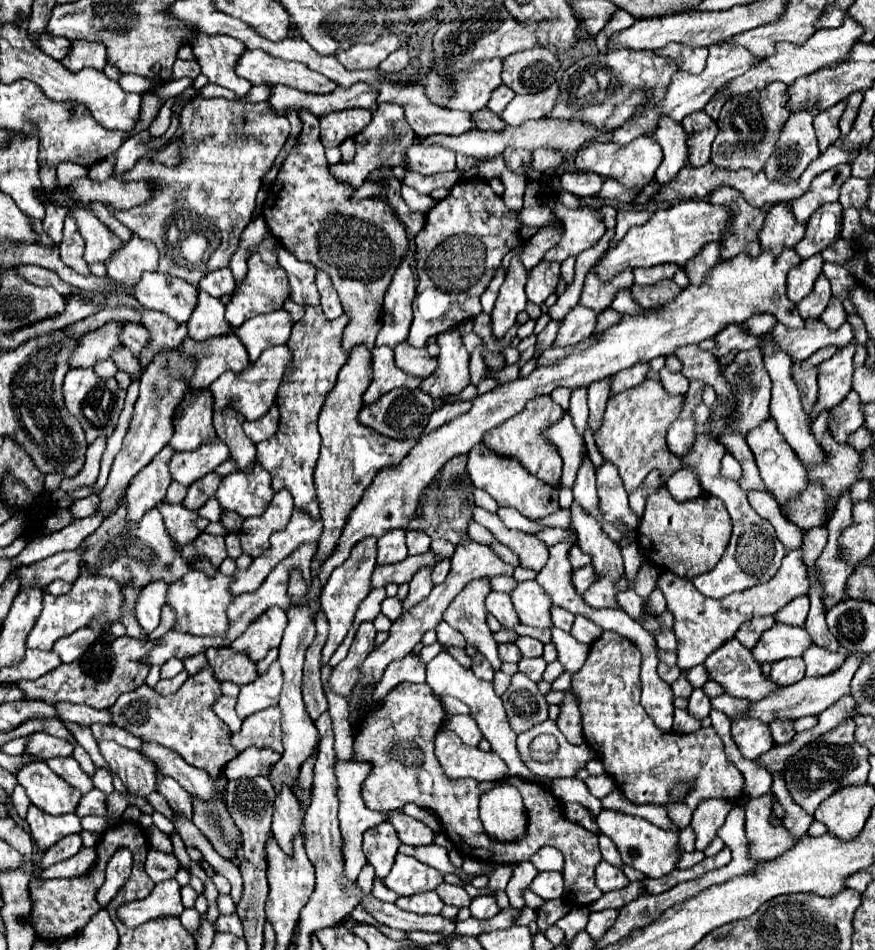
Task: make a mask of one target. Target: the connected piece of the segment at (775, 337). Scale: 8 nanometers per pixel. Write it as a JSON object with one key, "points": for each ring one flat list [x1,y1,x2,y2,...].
{"points":[[807,320,805,328,799,328,799,330,785,328,783,324,777,322,761,338,773,342,773,346,777,350,787,352,793,358,793,362,803,362,813,352,817,352,819,348,825,348,829,344,835,344,839,348,849,344,853,340,853,330,847,322,837,332,829,332,827,326,821,324,821,320]]}

